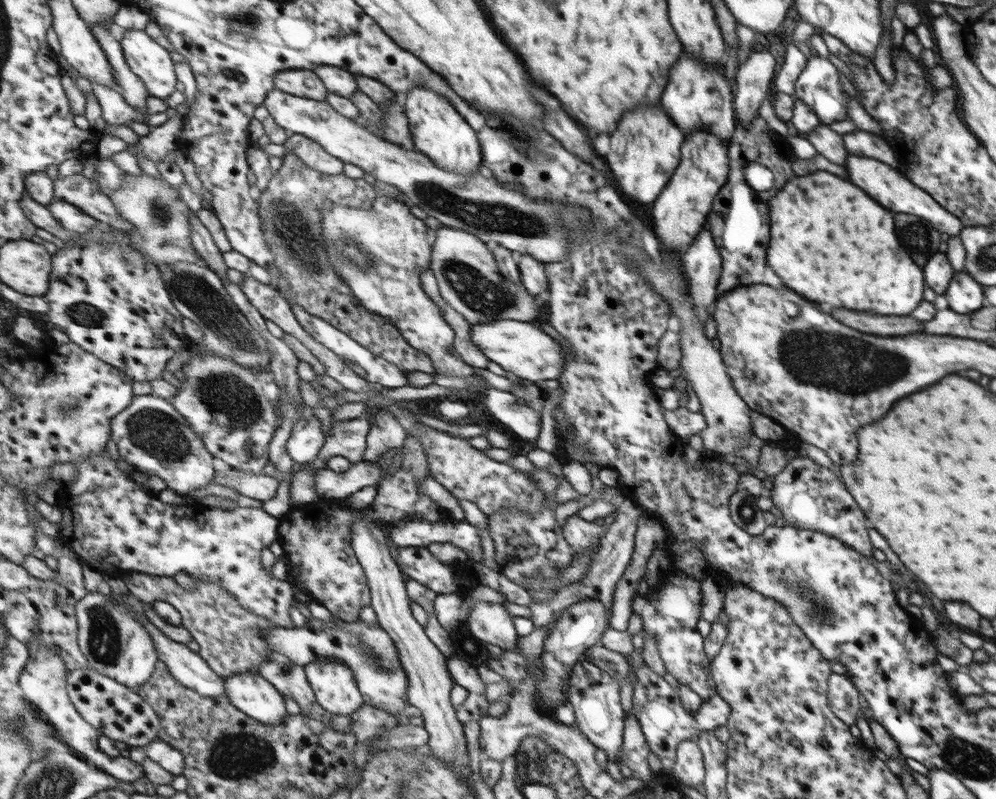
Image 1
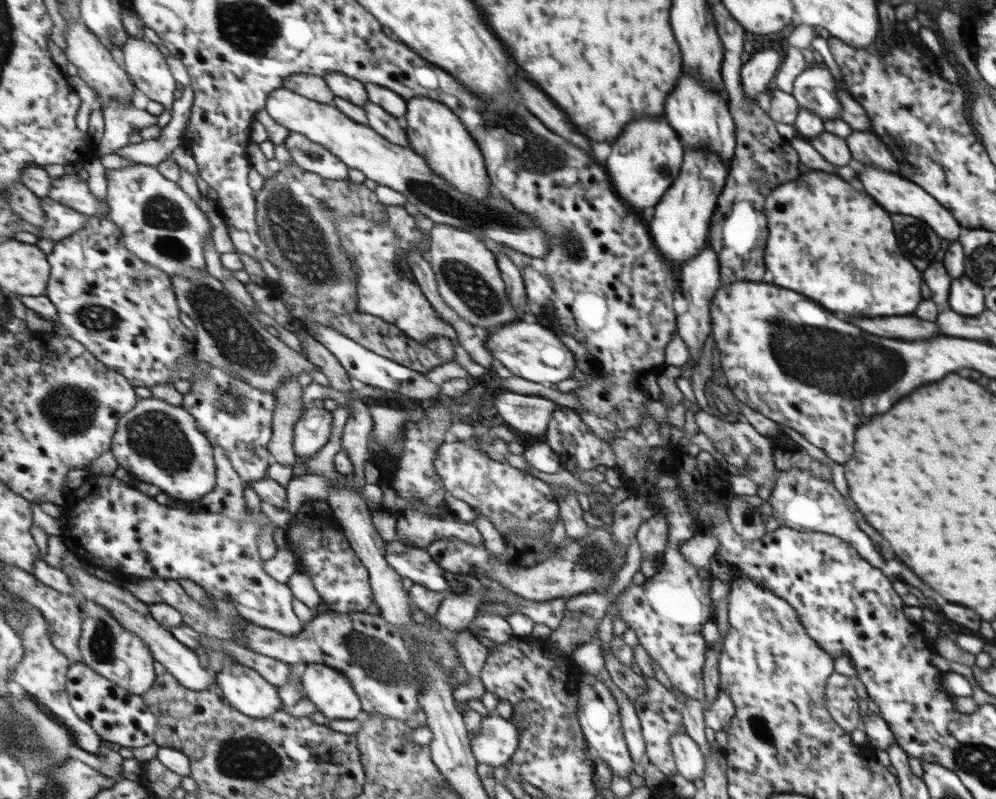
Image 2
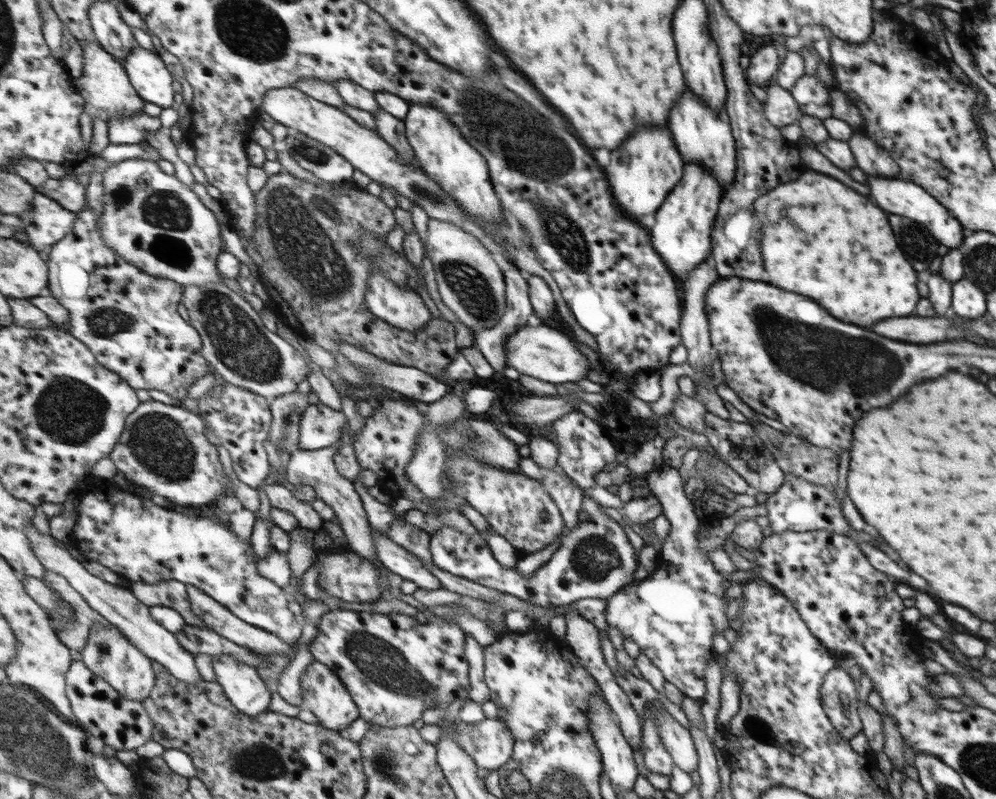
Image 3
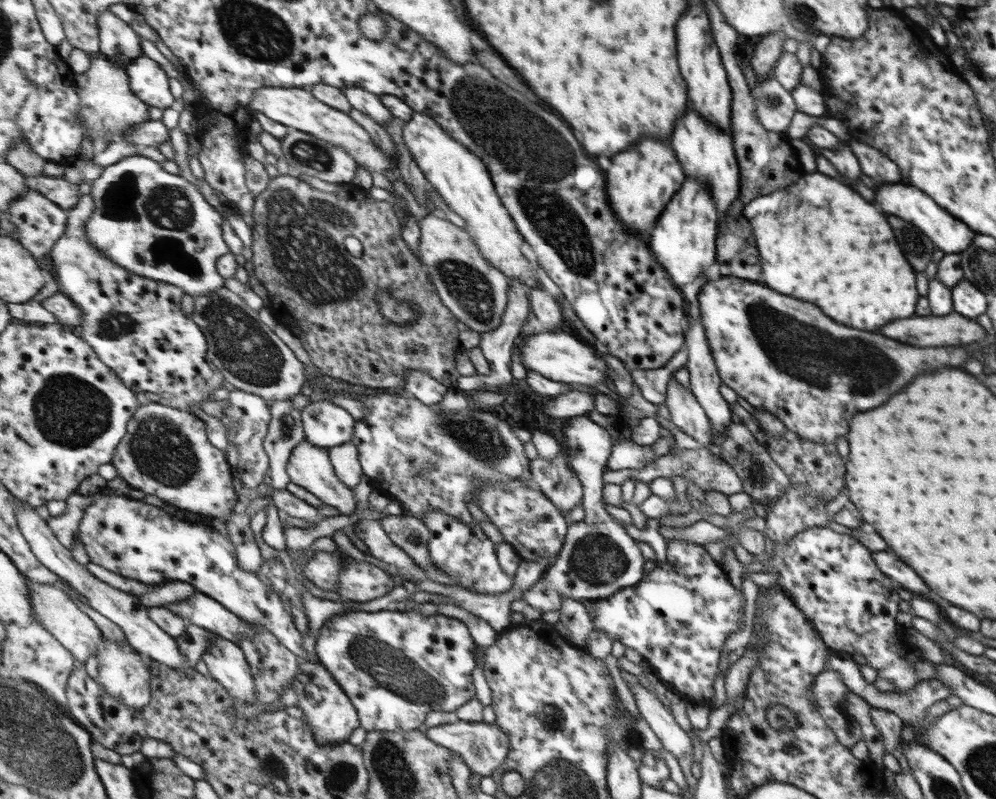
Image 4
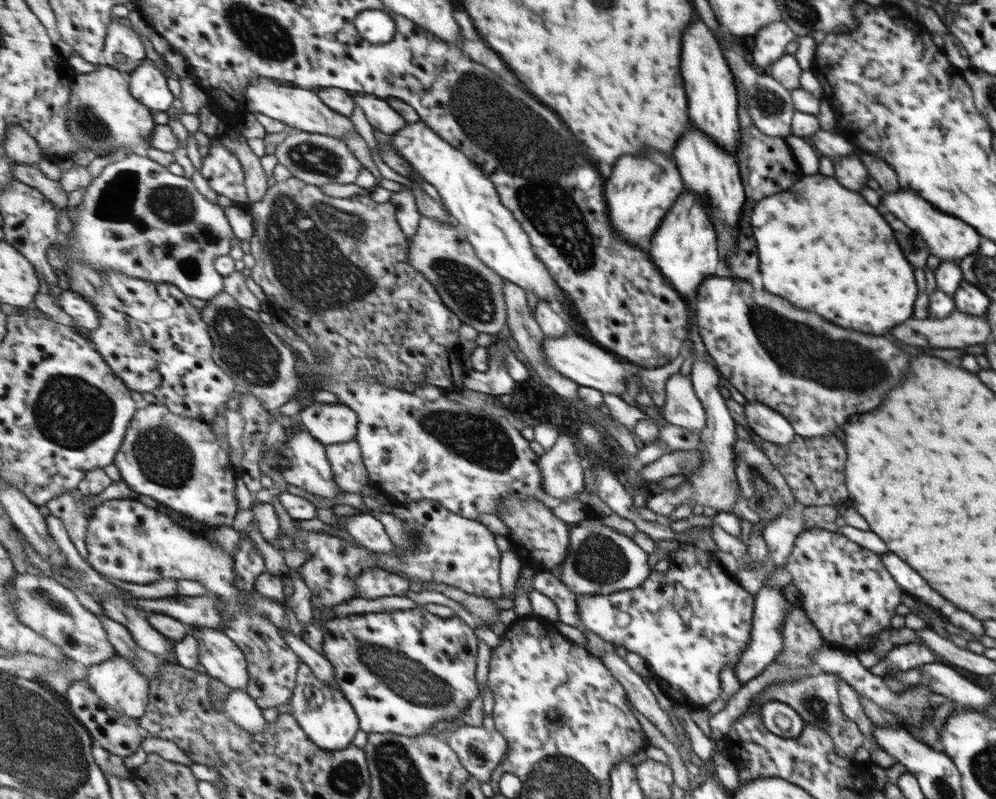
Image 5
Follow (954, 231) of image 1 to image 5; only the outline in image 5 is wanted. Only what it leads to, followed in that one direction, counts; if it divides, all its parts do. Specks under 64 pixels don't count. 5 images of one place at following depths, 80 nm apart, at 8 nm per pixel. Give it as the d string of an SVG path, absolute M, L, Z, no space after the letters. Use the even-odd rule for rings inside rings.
M895 192L889 196L883 196L883 206L887 208L887 212L891 212L897 220L901 220L907 228L915 230L925 244L929 246L929 254L937 256L939 260L961 260L965 256L973 255L980 247L980 236L965 222L953 218L948 214L939 212L937 208L933 208L929 202L925 202L923 198L917 198L915 194L909 192Z

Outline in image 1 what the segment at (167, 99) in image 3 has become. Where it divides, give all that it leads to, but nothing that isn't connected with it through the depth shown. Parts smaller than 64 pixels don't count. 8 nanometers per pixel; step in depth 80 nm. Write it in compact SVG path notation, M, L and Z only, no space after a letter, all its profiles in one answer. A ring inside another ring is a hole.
M144 29L121 31L120 42L130 69L141 77L150 96L166 102L177 90L177 74L171 54Z

